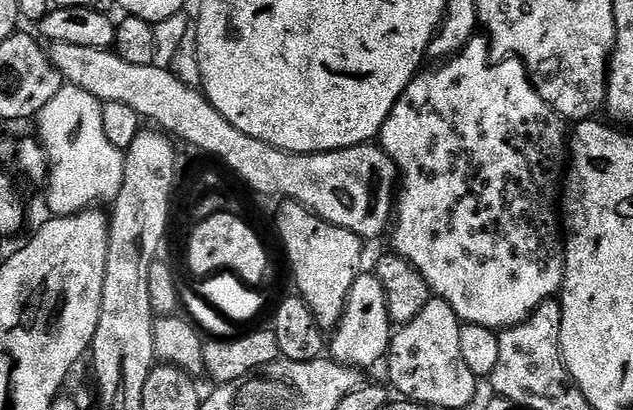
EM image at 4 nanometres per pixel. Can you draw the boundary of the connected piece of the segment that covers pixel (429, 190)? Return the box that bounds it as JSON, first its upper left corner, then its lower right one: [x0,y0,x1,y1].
[380,36,568,332]

